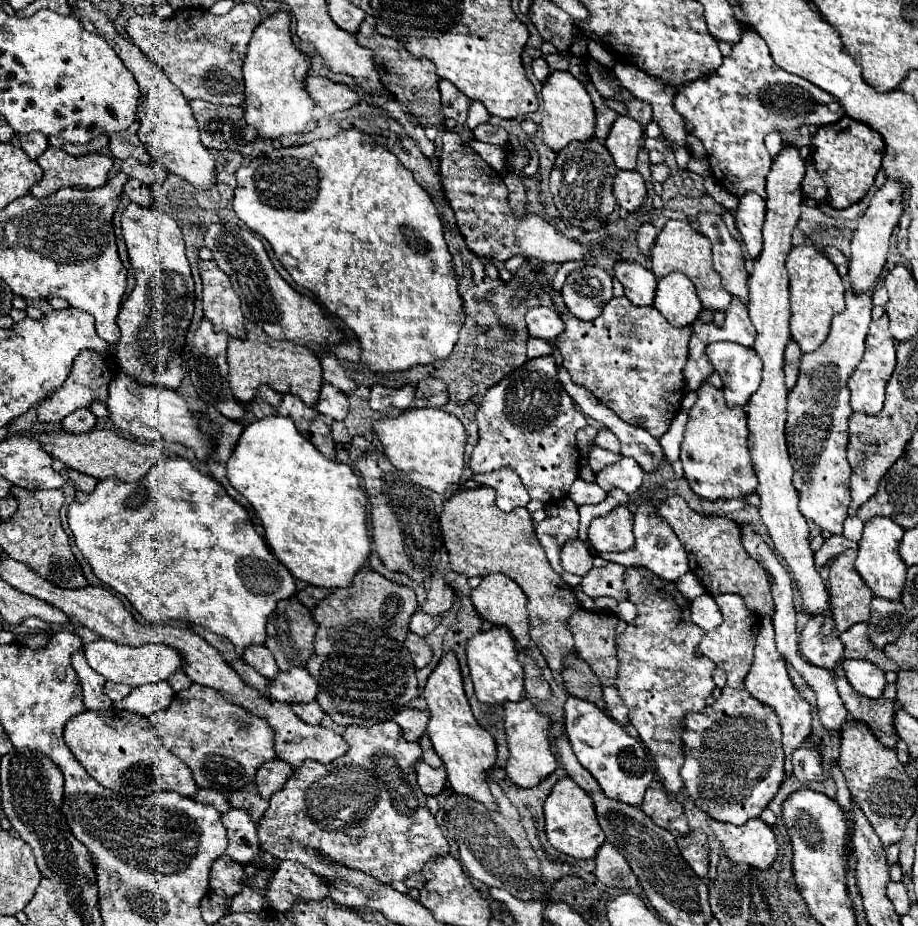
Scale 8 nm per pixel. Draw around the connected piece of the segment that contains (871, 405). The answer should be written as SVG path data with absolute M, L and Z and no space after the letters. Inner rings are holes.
M882 315L878 321L872 321L870 333L866 337L866 351L862 361L858 363L856 371L848 379L848 389L850 389L850 401L852 401L852 411L866 413L866 415L878 415L882 405L884 405L884 389L886 383L896 367L896 343L894 337L888 329L888 315Z

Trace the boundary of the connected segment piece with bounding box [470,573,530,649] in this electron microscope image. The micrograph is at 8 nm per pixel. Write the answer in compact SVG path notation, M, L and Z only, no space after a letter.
M494 573L494 575L486 575L482 577L482 583L472 591L472 603L476 613L494 625L504 625L510 629L510 633L514 635L518 649L526 649L530 645L530 635L528 635L528 609L526 609L526 595L524 591L506 575L502 573Z

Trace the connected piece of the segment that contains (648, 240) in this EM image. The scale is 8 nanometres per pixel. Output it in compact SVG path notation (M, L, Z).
M644 223L640 225L638 229L638 251L644 255L644 257L650 257L650 249L654 245L654 239L656 239L656 229L652 223Z

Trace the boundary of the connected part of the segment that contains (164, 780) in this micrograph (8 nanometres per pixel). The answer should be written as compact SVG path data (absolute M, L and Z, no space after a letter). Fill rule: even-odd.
M118 709L84 711L66 723L64 739L88 775L116 793L148 797L156 791L176 791L192 797L198 789L192 771L162 745L144 715Z

